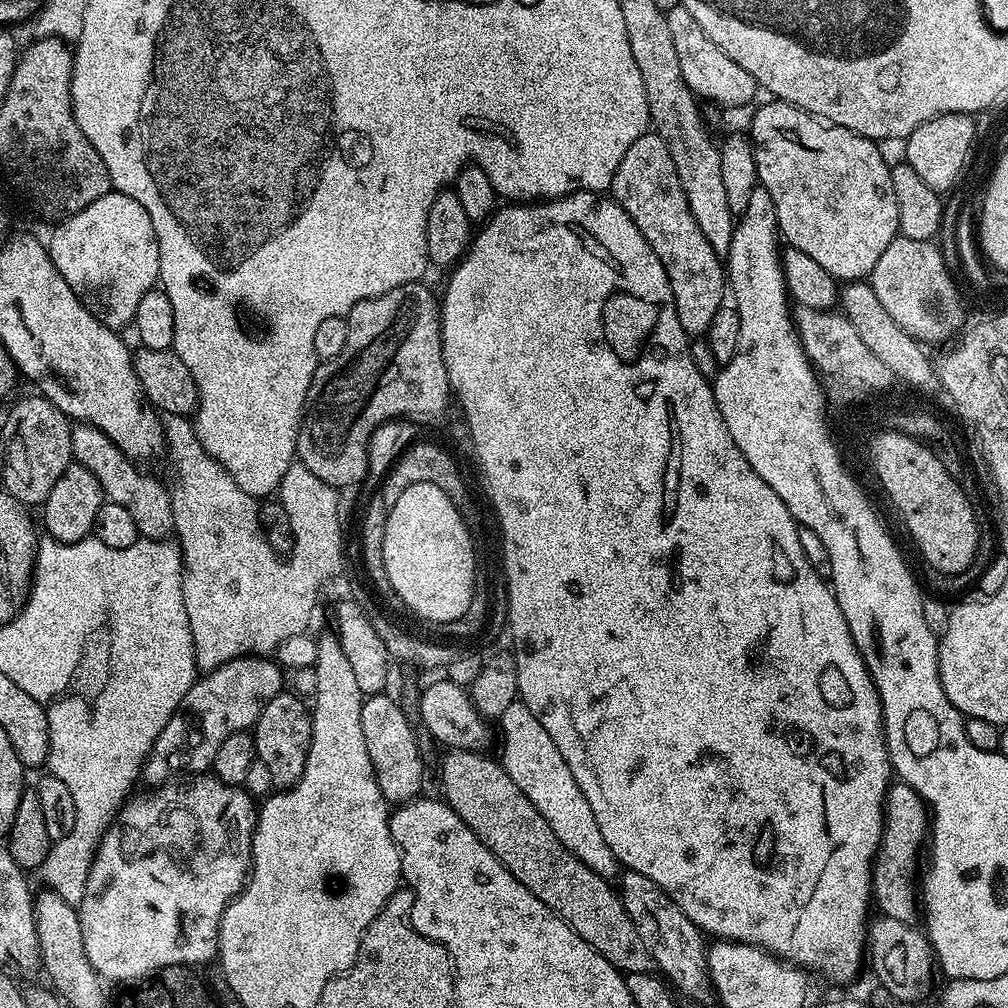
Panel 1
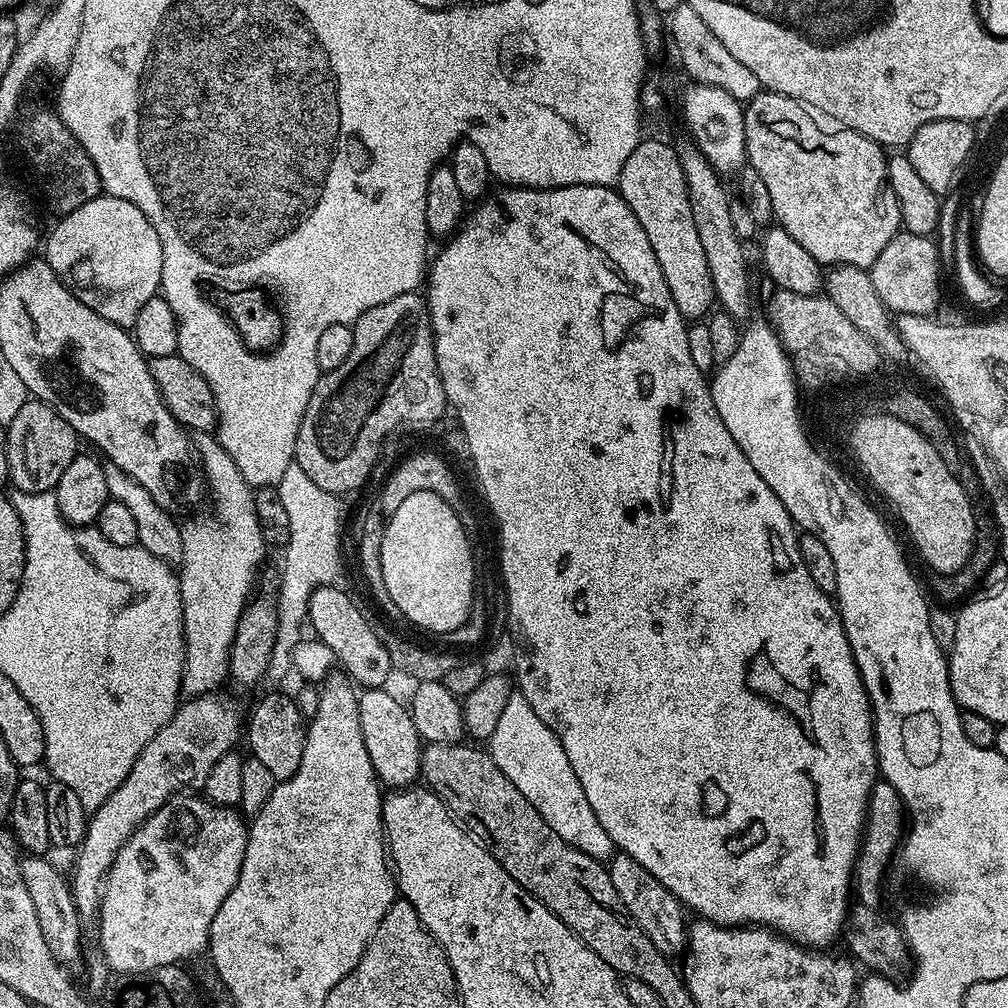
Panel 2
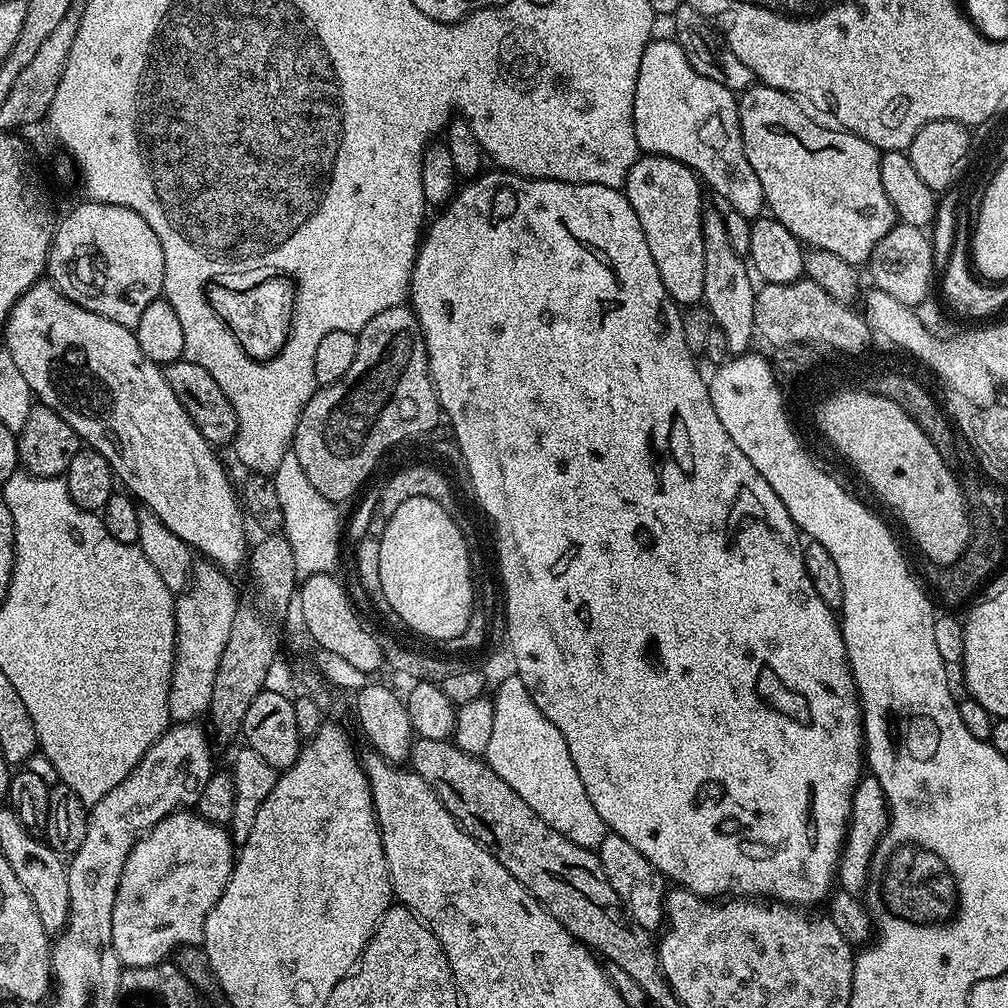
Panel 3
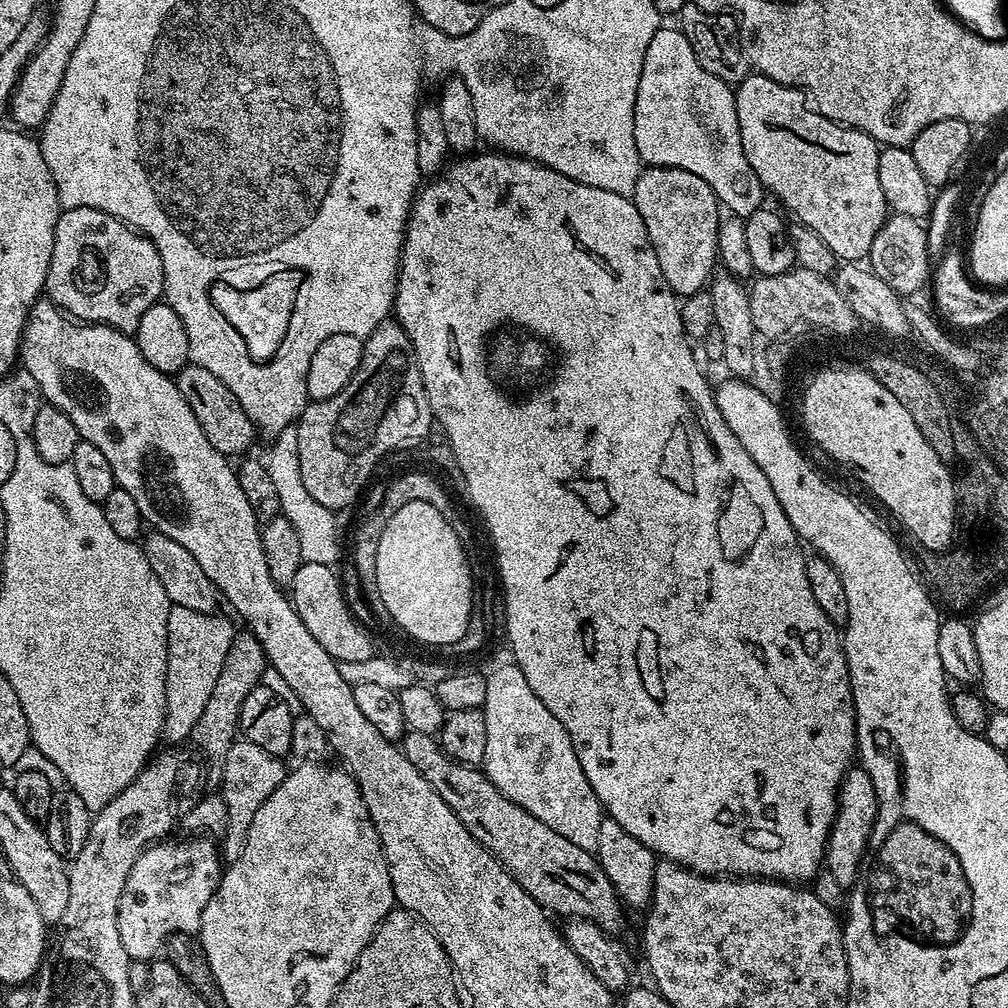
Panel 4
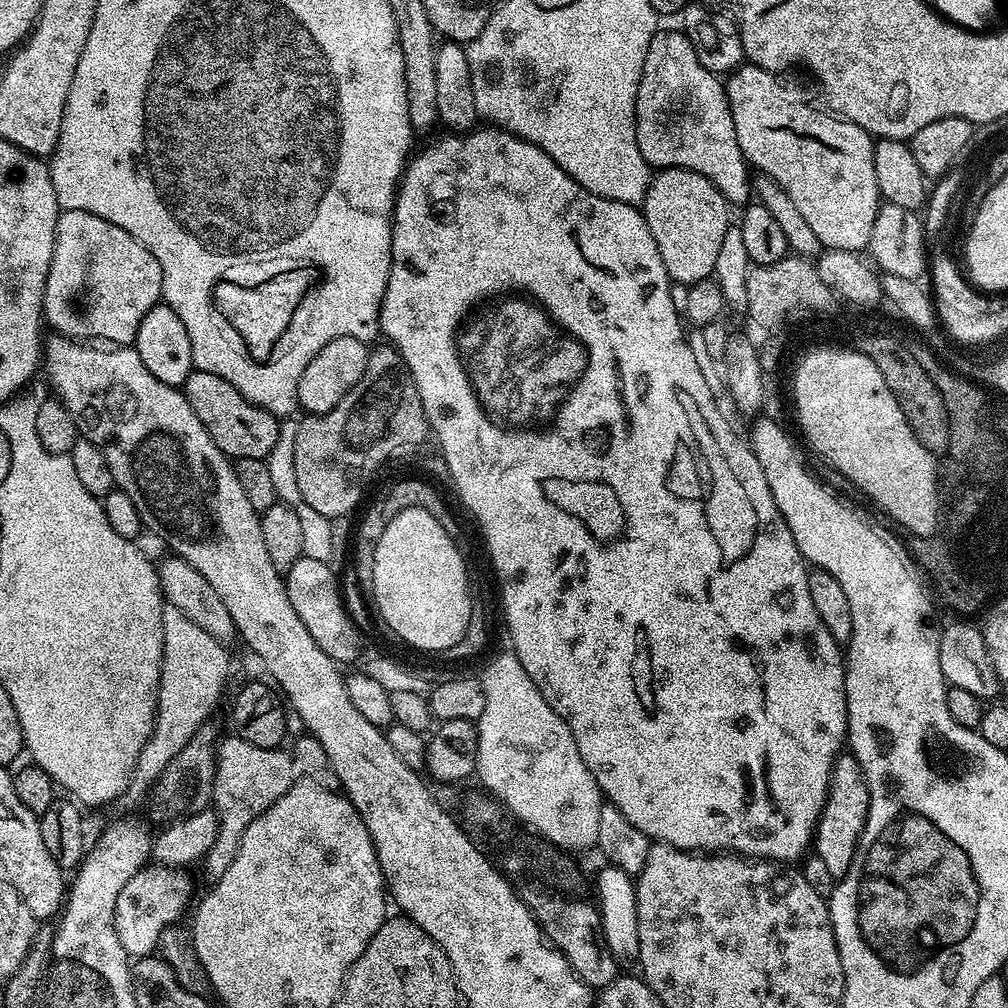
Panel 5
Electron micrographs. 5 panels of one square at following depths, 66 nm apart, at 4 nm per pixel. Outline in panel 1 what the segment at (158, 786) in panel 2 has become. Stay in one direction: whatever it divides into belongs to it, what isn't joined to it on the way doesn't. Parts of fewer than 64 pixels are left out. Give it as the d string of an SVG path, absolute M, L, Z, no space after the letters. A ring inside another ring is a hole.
M256 654L238 656L235 660L218 666L213 672L203 673L196 683L190 686L190 690L186 690L186 694L182 698L178 710L174 710L170 722L166 722L166 726L162 726L162 734L158 734L158 738L144 762L143 779L145 781L148 779L152 786L160 786L179 777L176 776L179 772L207 773L214 762L214 754L218 754L218 746L222 746L222 742L226 742L226 738L230 738L230 734L249 731L262 714L266 702L270 702L270 698L274 698L282 691L286 684L286 676L284 678L283 674L285 675L281 665L275 659L261 658Z

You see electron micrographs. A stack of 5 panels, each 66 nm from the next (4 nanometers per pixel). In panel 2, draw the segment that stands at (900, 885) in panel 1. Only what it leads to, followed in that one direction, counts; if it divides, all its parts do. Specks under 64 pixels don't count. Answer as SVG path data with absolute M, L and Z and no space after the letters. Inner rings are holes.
M877 779L875 786L868 793L868 814L862 824L862 843L856 853L852 869L854 896L859 903L873 903L872 895L881 891L886 880L886 873L897 847L906 831L906 809L902 798L890 786L886 779Z

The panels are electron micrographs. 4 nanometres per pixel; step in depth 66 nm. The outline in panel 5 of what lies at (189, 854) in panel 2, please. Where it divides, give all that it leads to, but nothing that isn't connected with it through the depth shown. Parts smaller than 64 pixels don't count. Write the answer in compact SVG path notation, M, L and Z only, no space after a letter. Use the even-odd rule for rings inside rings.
M145 866L138 874L134 874L134 878L130 878L130 882L126 882L122 894L118 894L118 902L114 906L114 926L118 930L118 942L122 942L129 957L153 955L157 951L162 930L166 930L170 924L178 924L185 919L193 900L192 880L184 872L187 871L177 870L172 866Z

